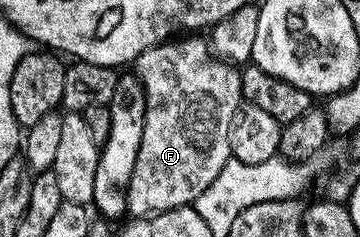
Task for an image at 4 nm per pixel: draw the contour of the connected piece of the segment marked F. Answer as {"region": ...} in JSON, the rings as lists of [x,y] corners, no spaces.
{"region":[[[184,35],[179,39],[166,40],[142,51],[142,55],[135,59],[134,72],[144,88],[146,115],[128,188],[128,213],[133,218],[149,216],[150,211],[191,206],[196,197],[202,195],[214,183],[223,165],[232,156],[230,123],[234,119],[234,111],[238,111],[242,103],[241,70],[217,57],[209,42],[200,37],[203,36]]]}

